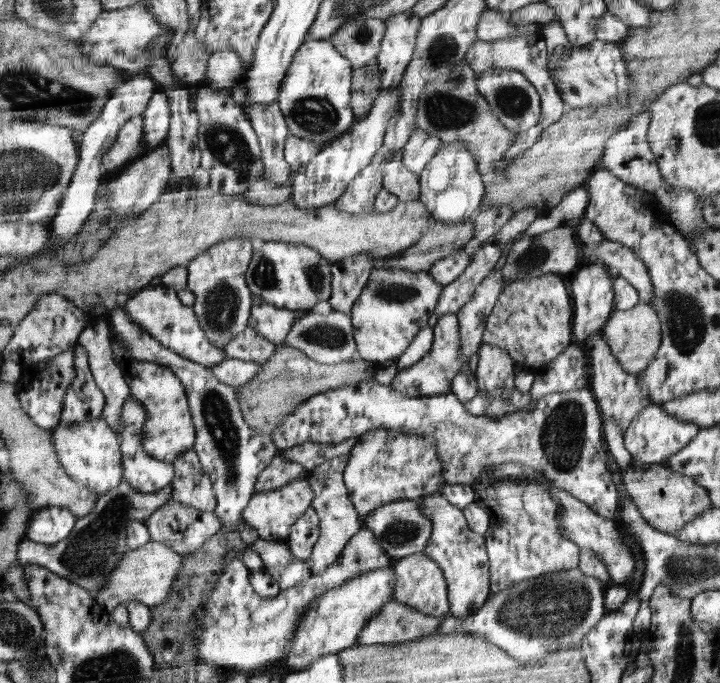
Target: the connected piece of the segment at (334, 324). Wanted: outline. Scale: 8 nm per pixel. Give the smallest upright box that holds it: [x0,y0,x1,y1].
[282,310,357,364]

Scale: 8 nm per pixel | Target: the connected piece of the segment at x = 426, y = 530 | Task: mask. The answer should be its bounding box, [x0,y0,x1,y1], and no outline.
[363,499,433,561]

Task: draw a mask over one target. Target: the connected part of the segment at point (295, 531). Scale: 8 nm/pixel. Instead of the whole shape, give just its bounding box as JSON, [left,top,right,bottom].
[286,506,320,560]

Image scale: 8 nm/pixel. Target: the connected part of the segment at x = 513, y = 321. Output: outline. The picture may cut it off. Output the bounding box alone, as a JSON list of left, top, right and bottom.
[484,273,572,370]

